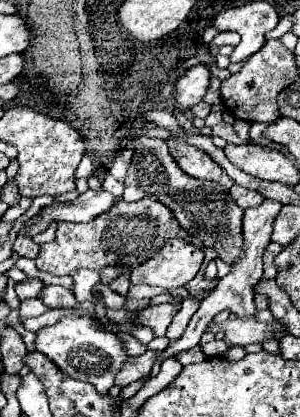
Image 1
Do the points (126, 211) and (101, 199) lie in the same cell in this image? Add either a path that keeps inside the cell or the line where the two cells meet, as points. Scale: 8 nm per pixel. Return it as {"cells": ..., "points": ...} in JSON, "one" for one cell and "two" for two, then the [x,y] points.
{"cells":"two","points":[[58,223],[64,221],[72,223],[91,222],[97,216],[113,208],[114,203],[117,203],[121,198]]}

